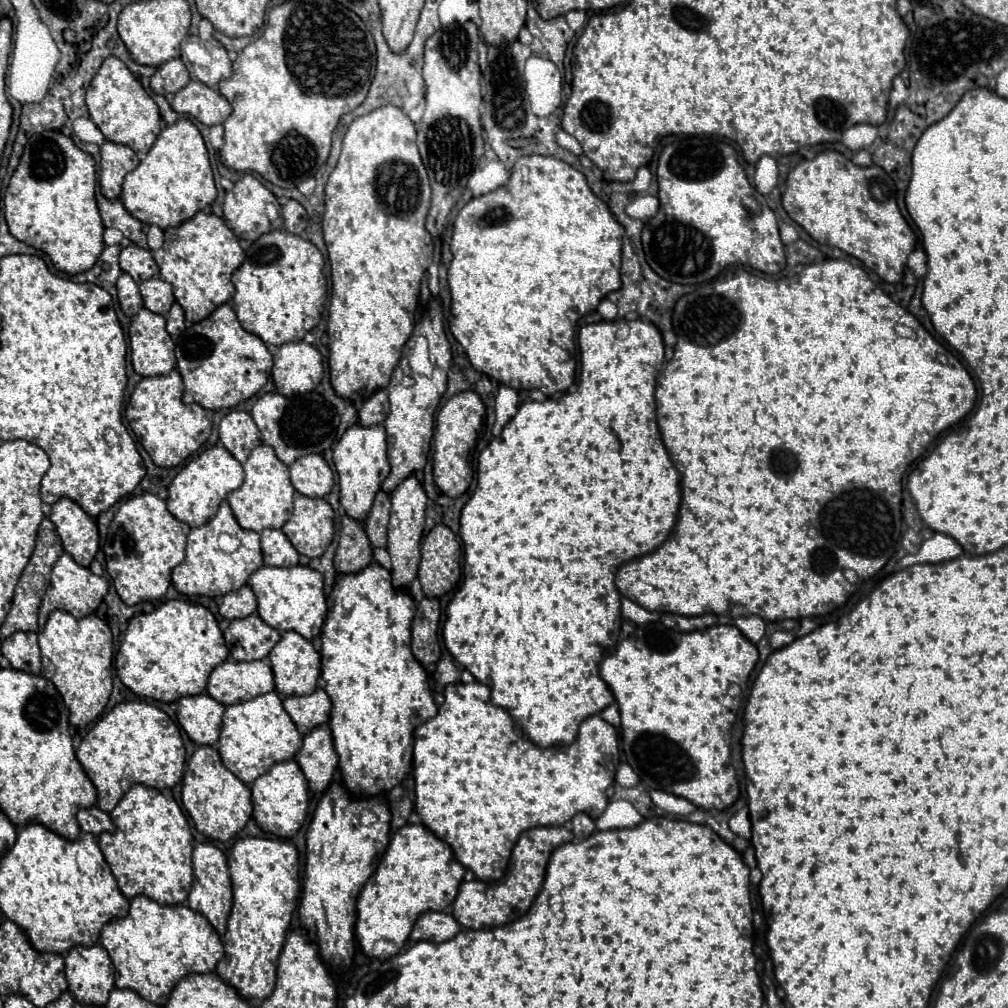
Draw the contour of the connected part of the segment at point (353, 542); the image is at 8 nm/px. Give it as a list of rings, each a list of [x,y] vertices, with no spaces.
[[[342,517],[338,549],[334,557],[336,573],[360,573],[372,563],[372,549],[364,523],[358,523],[350,517]]]

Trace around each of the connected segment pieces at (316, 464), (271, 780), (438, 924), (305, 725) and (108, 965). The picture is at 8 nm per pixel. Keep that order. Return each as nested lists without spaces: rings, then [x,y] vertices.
[[[304,455],[290,465],[294,489],[308,497],[326,497],[334,485],[334,473],[320,455]]]
[[[284,761],[276,763],[268,773],[258,777],[252,783],[252,807],[254,821],[260,829],[282,839],[294,837],[300,831],[308,811],[308,781],[300,767],[294,761]]]
[[[430,911],[430,913],[424,913],[424,915],[414,923],[414,929],[412,929],[412,935],[410,935],[410,937],[412,937],[414,941],[428,939],[428,941],[442,943],[442,941],[452,939],[458,931],[460,931],[460,925],[456,923],[456,919],[454,919],[452,915]]]
[[[316,689],[312,695],[286,697],[284,709],[292,717],[292,721],[296,723],[296,729],[302,735],[306,735],[314,727],[328,723],[332,703],[330,703],[330,697],[326,695],[324,689]]]
[[[74,947],[64,955],[68,991],[82,1005],[104,1007],[114,989],[114,967],[104,947]]]

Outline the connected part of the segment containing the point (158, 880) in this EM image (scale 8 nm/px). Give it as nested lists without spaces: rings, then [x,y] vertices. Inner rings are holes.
[[[132,785],[130,791],[120,799],[116,809],[110,813],[116,825],[116,833],[102,833],[98,845],[104,853],[106,863],[112,869],[112,875],[118,881],[118,889],[124,897],[132,899],[136,895],[146,895],[148,899],[160,905],[180,905],[188,899],[188,891],[194,881],[192,873],[192,833],[190,825],[172,797],[166,797],[158,789],[146,785]]]

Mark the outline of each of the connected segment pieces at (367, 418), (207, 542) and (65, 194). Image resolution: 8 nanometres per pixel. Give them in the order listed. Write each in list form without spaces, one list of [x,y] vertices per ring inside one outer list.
[[[376,391],[370,395],[362,407],[360,407],[360,425],[362,427],[372,427],[372,425],[382,425],[384,419],[388,417],[388,393]]]
[[[224,501],[212,521],[190,531],[186,545],[186,559],[174,567],[172,585],[182,595],[222,597],[228,591],[236,591],[242,585],[246,585],[248,577],[260,567],[262,567],[262,551],[258,533],[242,529],[234,519],[230,505]]]
[[[44,131],[38,135],[30,135],[4,195],[4,215],[8,229],[18,241],[28,243],[30,247],[46,253],[58,271],[68,275],[88,271],[98,261],[104,249],[102,233],[105,227],[96,207],[94,191],[96,191],[96,169],[92,155],[78,149],[74,141],[62,135],[60,131]]]

